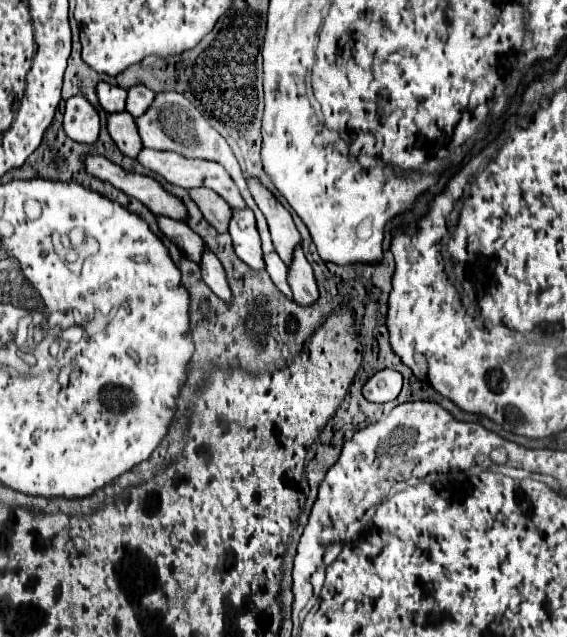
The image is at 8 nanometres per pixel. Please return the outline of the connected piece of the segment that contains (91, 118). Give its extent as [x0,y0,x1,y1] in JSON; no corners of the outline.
[63,96,99,144]

